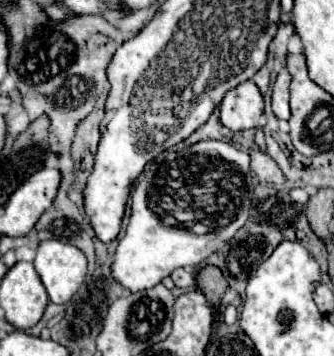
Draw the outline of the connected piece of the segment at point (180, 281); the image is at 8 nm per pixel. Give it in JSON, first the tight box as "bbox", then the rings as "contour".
{"bbox":[171,270,195,288],"contour":[[[175,270],[173,274],[171,274],[171,278],[173,278],[173,282],[175,282],[175,286],[177,288],[191,288],[193,284],[195,284],[195,276],[193,274],[185,274],[183,270]]]}

